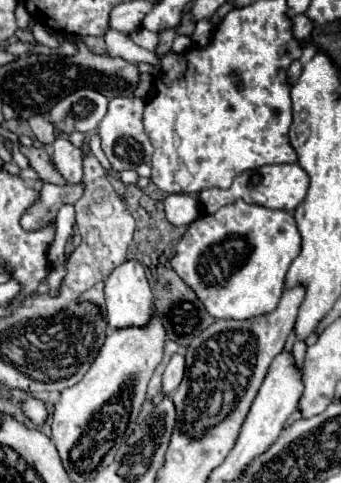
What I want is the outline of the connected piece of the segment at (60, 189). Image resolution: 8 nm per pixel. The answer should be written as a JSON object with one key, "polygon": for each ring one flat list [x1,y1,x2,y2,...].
{"polygon":[[84,182,78,184,44,184,38,192,38,198,32,202,32,206,24,212,20,224,24,230,40,230,48,224,56,222,56,214,62,204,76,204,76,200,82,196]]}

